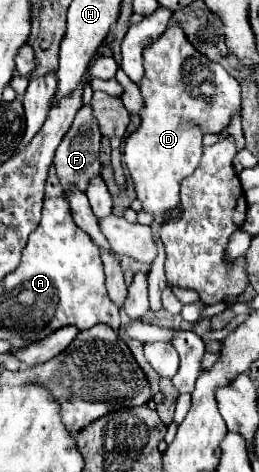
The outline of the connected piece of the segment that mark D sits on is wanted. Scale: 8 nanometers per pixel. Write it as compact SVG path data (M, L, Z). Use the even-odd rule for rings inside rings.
M180 23L168 25L168 29L166 29L154 43L150 43L150 45L144 49L144 69L146 69L146 73L144 73L144 77L142 77L142 81L140 81L140 91L142 91L142 97L144 97L144 103L146 103L146 105L144 105L144 111L140 113L140 119L142 119L140 127L138 127L138 129L126 139L126 143L124 143L124 163L126 163L128 171L130 171L130 177L132 177L132 183L134 183L134 189L136 189L136 199L142 203L142 209L154 217L154 223L150 223L150 229L152 229L152 233L154 233L154 241L156 241L156 237L158 237L158 243L160 243L162 219L164 219L164 215L166 215L170 209L174 209L174 207L180 203L180 181L182 181L184 177L192 175L194 169L198 167L198 161L200 161L200 155L202 155L202 135L204 135L204 133L220 133L224 127L228 127L232 113L234 113L234 111L240 111L240 83L238 83L232 75L228 75L226 69L224 69L220 63L214 63L214 61L210 61L208 57L204 57L202 53L198 53L198 49L186 39L186 33L184 33L184 29L182 29Z

